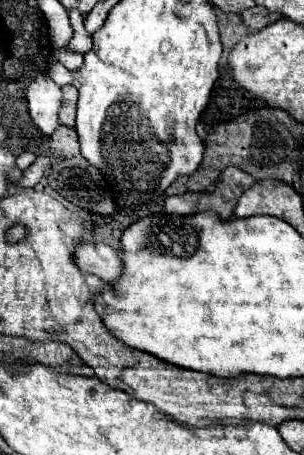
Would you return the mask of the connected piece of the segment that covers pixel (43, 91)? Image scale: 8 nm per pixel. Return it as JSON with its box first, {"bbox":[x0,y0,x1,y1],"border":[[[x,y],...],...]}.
{"bbox":[26,76,62,134],"border":[[[38,76],[26,90],[28,108],[34,124],[44,132],[52,134],[58,128],[58,110],[62,106],[62,90],[48,76]]]}

